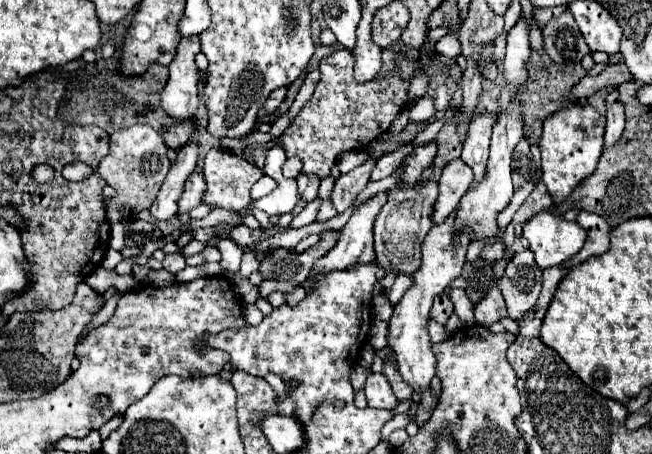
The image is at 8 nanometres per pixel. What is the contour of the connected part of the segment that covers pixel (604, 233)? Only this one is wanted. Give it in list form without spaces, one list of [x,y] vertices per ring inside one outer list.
[[[582,210],[582,212],[578,214],[578,220],[576,220],[576,222],[586,230],[588,238],[586,238],[584,248],[582,248],[576,256],[572,256],[570,260],[566,260],[566,262],[562,264],[562,266],[566,266],[566,268],[572,268],[572,264],[578,266],[580,262],[588,260],[590,256],[602,254],[602,252],[606,252],[606,250],[610,248],[610,240],[608,240],[610,226],[606,224],[606,220],[604,220],[602,216],[598,216],[598,214],[594,214],[594,212],[584,212],[584,210]]]

